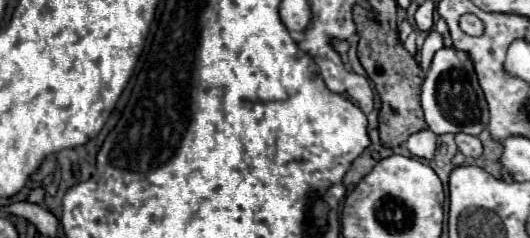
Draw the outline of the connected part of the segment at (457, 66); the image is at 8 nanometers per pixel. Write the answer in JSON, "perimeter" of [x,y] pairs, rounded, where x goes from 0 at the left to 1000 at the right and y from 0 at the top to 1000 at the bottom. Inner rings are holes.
{"perimeter":[[[830,202],[819,244],[815,277],[800,328],[796,353],[796,454],[800,454],[800,504],[808,521],[808,546],[819,563],[891,563],[902,571],[925,504],[921,437],[913,420],[913,387],[902,353],[894,277],[879,218],[860,202]]]}

